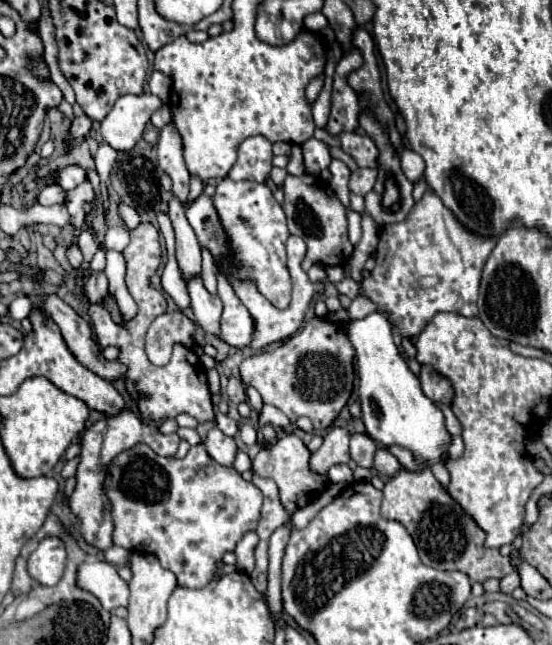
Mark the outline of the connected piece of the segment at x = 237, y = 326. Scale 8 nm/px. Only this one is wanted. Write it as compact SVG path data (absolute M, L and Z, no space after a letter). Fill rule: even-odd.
M215 273L215 275L217 275L217 281L219 281L217 295L225 305L223 315L221 315L221 331L219 331L217 337L229 347L243 349L251 341L255 323L253 323L249 311L245 309L245 305L233 293L231 285L225 281L225 277L219 275L219 273Z

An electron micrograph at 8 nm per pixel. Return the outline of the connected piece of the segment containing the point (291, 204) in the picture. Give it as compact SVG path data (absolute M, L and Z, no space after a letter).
M287 175L285 179L285 215L287 227L291 235L299 235L307 243L307 257L303 261L303 269L311 269L317 261L325 265L343 265L349 261L353 253L353 245L347 239L347 209L333 193L331 185L317 175Z

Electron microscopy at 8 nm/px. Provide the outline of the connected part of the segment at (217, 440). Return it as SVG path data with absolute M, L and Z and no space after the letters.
M213 427L207 433L207 439L203 445L205 445L205 451L209 453L209 457L213 461L217 461L219 465L223 465L223 467L233 465L235 455L237 455L237 443L235 443L235 439L223 435L217 427Z

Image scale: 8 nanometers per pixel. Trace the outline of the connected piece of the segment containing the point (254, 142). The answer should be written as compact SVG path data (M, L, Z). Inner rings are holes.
M253 135L239 145L239 157L233 169L229 171L229 177L235 181L249 179L249 181L265 183L273 167L271 161L273 161L271 143L261 135Z

